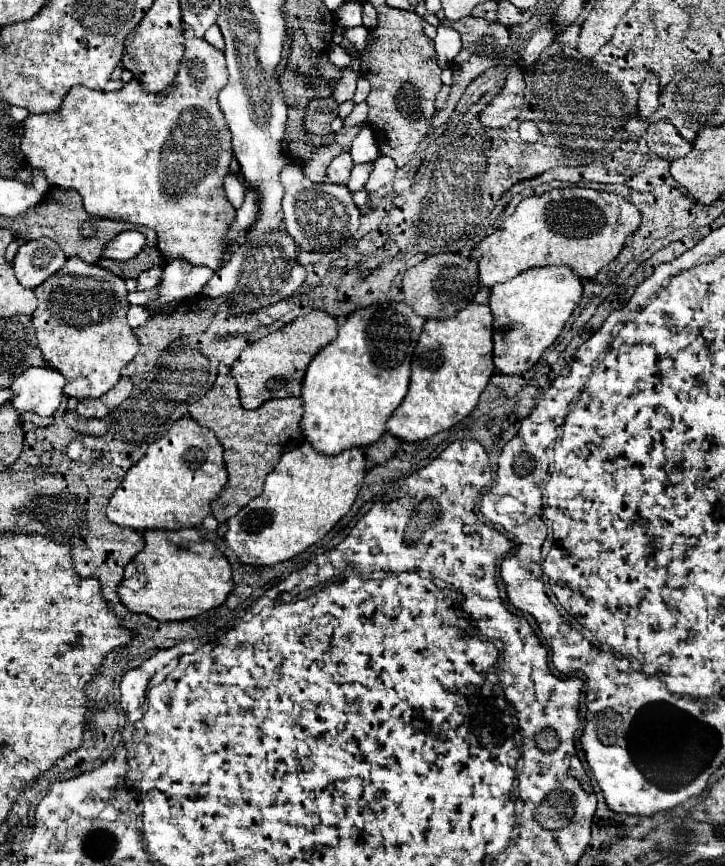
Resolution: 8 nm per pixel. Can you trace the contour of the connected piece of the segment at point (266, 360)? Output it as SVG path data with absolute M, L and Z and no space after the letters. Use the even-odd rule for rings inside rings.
M310 311L306 317L298 317L264 339L250 343L232 365L232 377L238 383L242 407L256 409L270 399L300 397L300 385L308 363L322 347L336 339L336 329L336 319L326 311ZM302 333L308 333L308 339L304 339Z

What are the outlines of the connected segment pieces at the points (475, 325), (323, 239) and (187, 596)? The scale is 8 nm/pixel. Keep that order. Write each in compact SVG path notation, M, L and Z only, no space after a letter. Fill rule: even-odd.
M470 303L448 319L426 321L412 359L408 395L390 415L386 431L400 441L428 439L460 423L476 407L480 393L494 375L492 313L488 305Z
M286 165L280 173L280 181L284 187L284 197L282 197L284 225L300 249L320 251L320 253L338 251L338 247L342 247L358 231L360 215L346 185L312 183L296 165Z
M196 529L178 531L146 531L144 549L124 570L118 597L132 613L146 613L156 621L184 621L202 615L226 601L232 591L232 573L226 557L204 541ZM148 561L148 567L144 565Z

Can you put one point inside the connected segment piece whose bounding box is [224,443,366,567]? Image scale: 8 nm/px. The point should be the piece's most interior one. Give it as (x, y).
(307, 493)

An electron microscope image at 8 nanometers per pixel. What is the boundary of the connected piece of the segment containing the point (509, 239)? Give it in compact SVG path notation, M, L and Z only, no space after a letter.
M584 187L552 189L538 197L522 199L516 211L504 223L480 241L470 259L478 263L478 279L482 289L514 279L530 267L566 265L578 277L592 279L602 263L610 263L618 253L614 245L624 245L638 229L640 211L616 193L602 193Z

